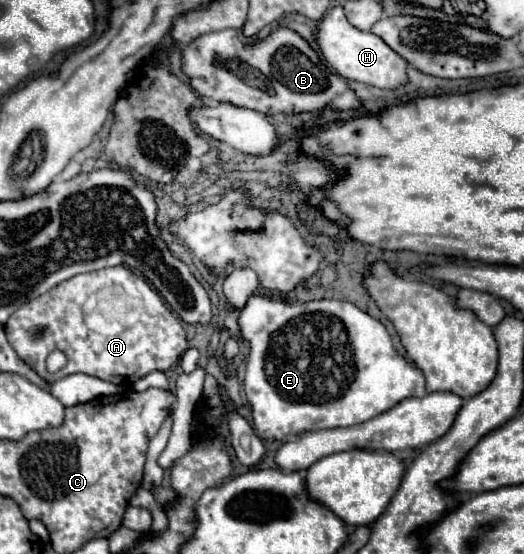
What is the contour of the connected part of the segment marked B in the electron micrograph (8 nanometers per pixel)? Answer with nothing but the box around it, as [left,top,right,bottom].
[184,27,364,115]

